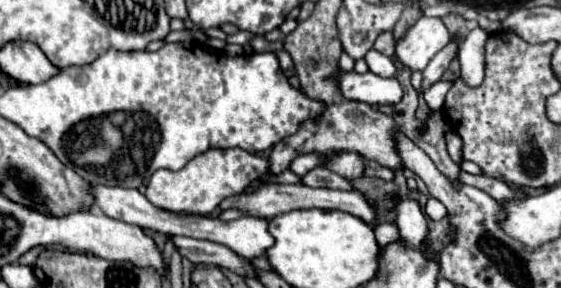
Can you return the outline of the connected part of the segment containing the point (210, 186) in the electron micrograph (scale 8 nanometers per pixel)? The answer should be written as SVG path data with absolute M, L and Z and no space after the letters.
M209 148L207 152L191 158L181 170L157 170L147 184L147 200L169 212L185 214L211 214L227 196L243 192L249 182L267 172L269 162L243 148Z

